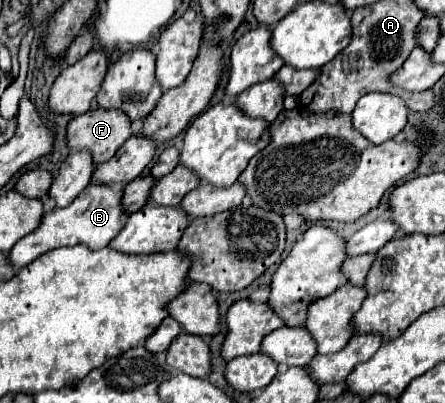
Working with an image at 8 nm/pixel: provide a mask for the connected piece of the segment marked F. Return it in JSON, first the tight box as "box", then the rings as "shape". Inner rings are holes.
{"box":[67,109,131,163],"shape":[[[89,109],[71,119],[67,145],[71,151],[87,149],[95,163],[105,163],[131,135],[131,119],[125,113],[117,109]]]}

